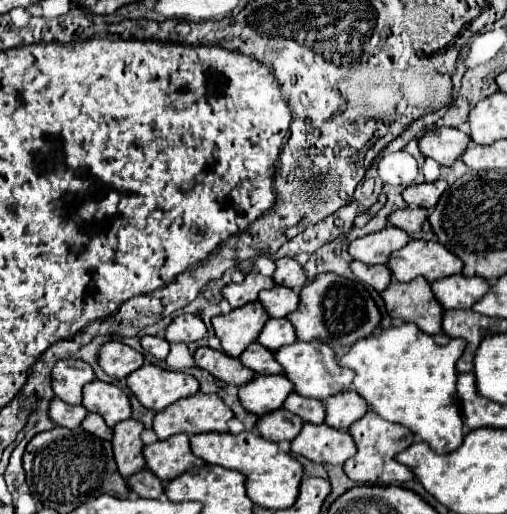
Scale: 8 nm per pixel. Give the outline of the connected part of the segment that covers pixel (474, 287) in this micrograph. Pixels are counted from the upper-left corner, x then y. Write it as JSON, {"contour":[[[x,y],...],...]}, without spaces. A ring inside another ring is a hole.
{"contour":[[[454,274],[442,280],[436,280],[432,284],[432,290],[438,298],[438,302],[446,308],[472,308],[488,290],[490,282],[480,276],[464,276],[464,274]]]}

